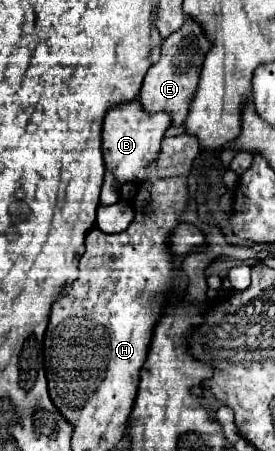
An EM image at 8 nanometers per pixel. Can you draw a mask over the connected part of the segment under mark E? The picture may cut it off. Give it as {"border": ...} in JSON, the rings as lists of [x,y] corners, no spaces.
{"border":[[[187,16],[185,26],[181,26],[175,34],[171,34],[163,46],[161,46],[161,58],[157,64],[153,64],[143,80],[139,100],[143,102],[143,108],[149,112],[167,110],[171,114],[173,124],[183,124],[189,112],[189,106],[195,98],[199,74],[203,60],[211,48],[211,42],[199,22],[195,22],[191,16]]]}

